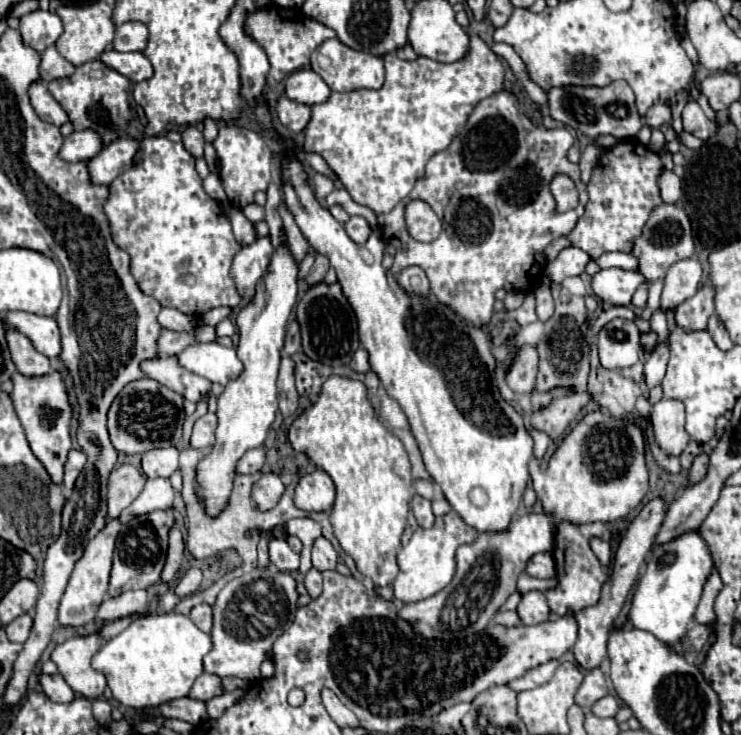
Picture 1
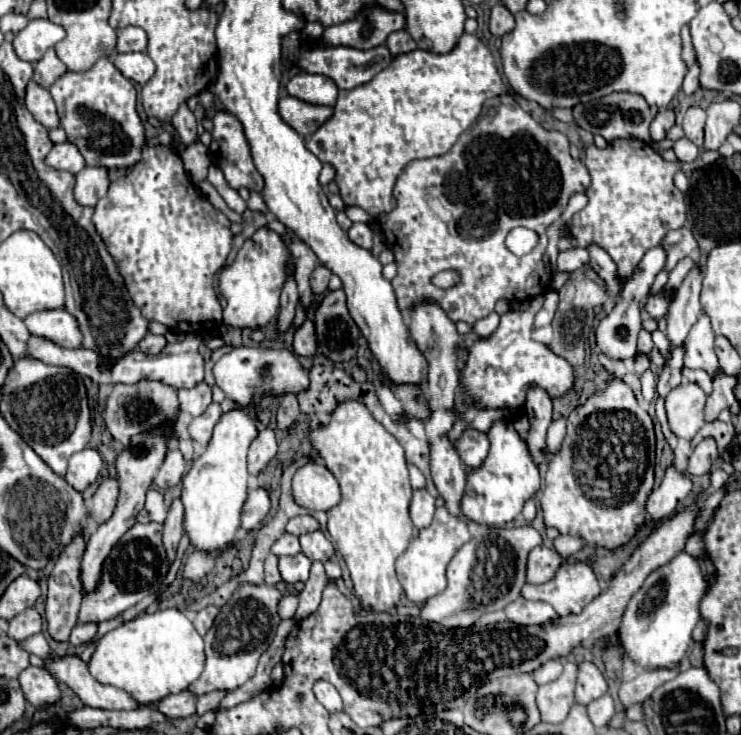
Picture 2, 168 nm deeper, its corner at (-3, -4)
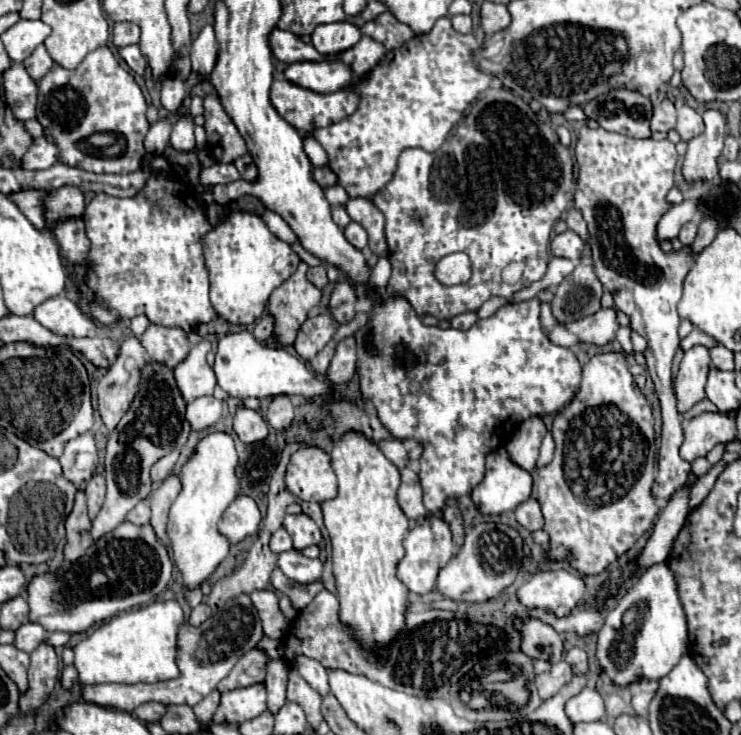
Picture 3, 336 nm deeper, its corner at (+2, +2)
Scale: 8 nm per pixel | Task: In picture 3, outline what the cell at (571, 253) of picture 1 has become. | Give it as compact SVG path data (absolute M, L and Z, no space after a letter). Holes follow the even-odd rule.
M565 231L561 235L555 235L551 241L551 253L555 257L563 257L563 259L571 259L571 261L579 261L581 253L585 249L585 243L581 241L581 237L573 231Z

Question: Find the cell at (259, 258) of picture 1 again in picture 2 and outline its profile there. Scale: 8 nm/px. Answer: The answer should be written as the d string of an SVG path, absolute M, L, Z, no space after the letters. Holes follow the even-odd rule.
M262 227L252 237L248 237L240 247L234 263L226 265L218 275L218 289L228 303L224 309L224 325L254 329L270 323L278 315L284 279L288 279L288 275L294 273L292 265L294 263L290 249L282 241L282 237L272 229ZM286 267L292 267L292 271L288 271Z

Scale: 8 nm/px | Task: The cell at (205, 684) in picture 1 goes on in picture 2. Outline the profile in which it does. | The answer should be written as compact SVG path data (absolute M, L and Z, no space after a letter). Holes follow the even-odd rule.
M188 691L176 693L176 695L168 695L168 699L162 699L158 703L158 711L162 715L168 715L170 719L182 719L182 717L190 717L196 713L196 697L190 695Z

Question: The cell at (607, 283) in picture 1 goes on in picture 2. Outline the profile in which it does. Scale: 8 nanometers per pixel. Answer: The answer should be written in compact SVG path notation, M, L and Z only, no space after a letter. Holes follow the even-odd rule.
M588 245L586 249L588 249L588 253L590 253L588 265L606 281L606 285L608 285L610 291L620 293L622 285L620 285L620 281L618 281L616 265L614 265L614 261L610 259L610 255L608 255L602 247L598 247L598 245Z

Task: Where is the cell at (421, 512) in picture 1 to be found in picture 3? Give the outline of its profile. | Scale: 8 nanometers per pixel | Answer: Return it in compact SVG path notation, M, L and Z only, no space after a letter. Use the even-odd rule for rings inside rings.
M409 467L401 471L401 487L397 491L397 499L409 519L421 519L427 515L423 507L423 487L419 475Z

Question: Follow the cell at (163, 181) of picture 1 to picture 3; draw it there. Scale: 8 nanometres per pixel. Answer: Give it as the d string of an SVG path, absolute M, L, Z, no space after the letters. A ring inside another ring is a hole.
M163 155L143 159L141 167L149 169L151 177L145 187L137 191L137 195L119 199L107 193L97 193L83 213L87 237L91 239L91 267L87 269L87 285L99 299L105 301L109 309L119 313L123 319L147 315L147 319L155 325L181 327L189 333L201 323L209 323L215 315L209 301L209 281L201 249L201 237L213 227L205 217L203 201L191 189L187 179L171 171L171 165Z

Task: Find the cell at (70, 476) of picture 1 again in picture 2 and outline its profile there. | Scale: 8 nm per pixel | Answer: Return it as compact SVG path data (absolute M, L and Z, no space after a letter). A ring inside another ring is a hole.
M82 449L70 457L68 471L64 479L76 489L84 491L88 485L92 485L102 469L102 457L96 449Z

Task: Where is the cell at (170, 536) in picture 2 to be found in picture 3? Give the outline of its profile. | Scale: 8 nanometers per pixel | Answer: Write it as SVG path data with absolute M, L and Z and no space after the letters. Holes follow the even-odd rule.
M171 475L167 477L167 481L161 483L161 487L149 497L151 501L151 527L155 529L155 535L159 539L165 537L165 525L167 525L167 515L169 515L169 509L175 501L175 497L179 495L179 479L177 475Z

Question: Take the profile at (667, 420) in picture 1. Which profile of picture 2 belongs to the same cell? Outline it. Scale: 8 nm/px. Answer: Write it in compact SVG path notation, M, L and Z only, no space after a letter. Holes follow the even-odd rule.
M698 383L674 387L666 397L666 413L672 431L682 439L692 439L704 425L706 393Z

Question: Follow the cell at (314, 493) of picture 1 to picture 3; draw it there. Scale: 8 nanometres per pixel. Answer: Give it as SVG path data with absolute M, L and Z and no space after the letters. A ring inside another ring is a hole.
M301 447L291 455L285 475L287 489L301 501L323 503L337 495L331 457L317 447Z

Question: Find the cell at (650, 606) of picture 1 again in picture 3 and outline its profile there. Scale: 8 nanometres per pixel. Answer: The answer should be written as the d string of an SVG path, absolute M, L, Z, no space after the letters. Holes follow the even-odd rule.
M669 563L647 567L609 611L599 631L597 659L617 685L631 685L637 677L659 681L687 653L687 617L677 593L677 579Z

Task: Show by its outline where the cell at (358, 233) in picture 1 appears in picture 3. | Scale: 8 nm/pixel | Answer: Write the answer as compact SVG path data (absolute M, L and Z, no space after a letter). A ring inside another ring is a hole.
M351 221L351 223L345 227L345 237L347 237L347 241L349 241L353 247L357 247L357 249L363 249L363 247L367 245L367 231L365 231L359 223L355 223L355 221Z

